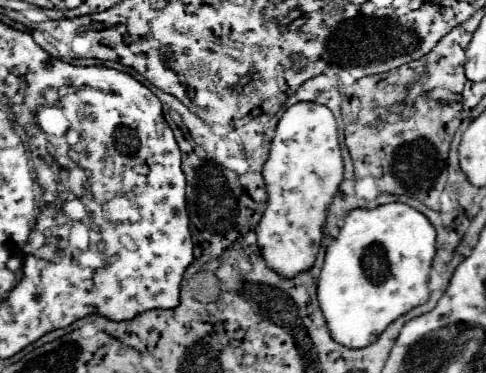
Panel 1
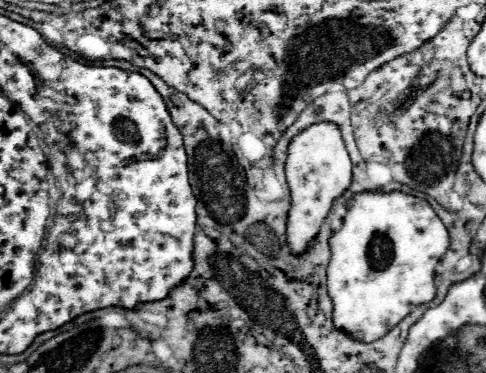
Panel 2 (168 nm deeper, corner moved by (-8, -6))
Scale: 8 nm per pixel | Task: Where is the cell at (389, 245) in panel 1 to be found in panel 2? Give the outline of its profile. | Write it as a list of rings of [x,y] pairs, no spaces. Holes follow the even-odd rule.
[[[366,190],[354,194],[340,230],[332,232],[328,244],[332,252],[328,264],[328,294],[334,302],[334,326],[338,330],[358,330],[358,340],[374,342],[408,316],[412,306],[434,300],[436,264],[448,250],[450,238],[446,226],[424,198],[398,190]]]

